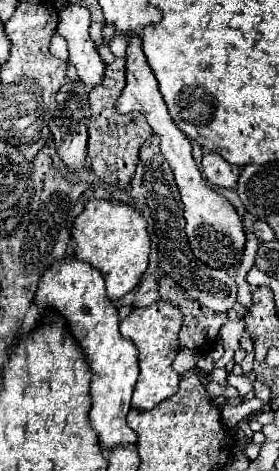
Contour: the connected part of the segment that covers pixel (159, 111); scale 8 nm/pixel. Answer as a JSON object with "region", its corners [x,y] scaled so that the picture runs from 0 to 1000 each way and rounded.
{"region":[[[480,79],[459,87],[459,125],[452,125],[452,185],[423,210],[423,236],[437,240],[473,240],[495,236],[509,244],[523,244],[538,270],[552,274],[552,282],[581,295],[573,304],[573,321],[595,333],[595,342],[616,355],[616,367],[631,376],[638,401],[645,401],[645,418],[659,431],[659,465],[667,465],[667,499],[688,524],[688,537],[731,554],[753,567],[846,567],[860,558],[867,533],[875,533],[875,516],[882,516],[882,499],[867,486],[867,465],[853,461],[846,444],[824,435],[817,423],[803,423],[789,410],[774,410],[760,397],[738,393],[724,367],[710,363],[695,338],[688,338],[688,308],[667,295],[667,287],[616,261],[609,240],[595,231],[595,219],[566,193],[566,176],[552,155],[538,151],[523,121],[509,113],[509,96],[502,96],[502,79]]]}

